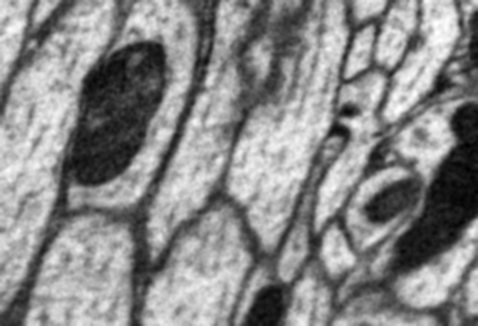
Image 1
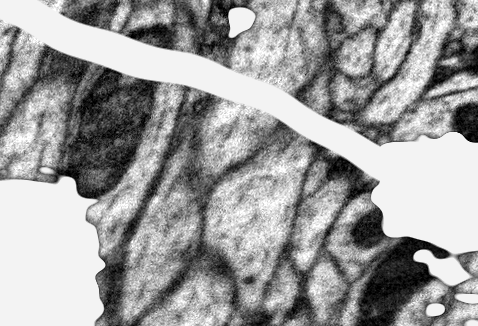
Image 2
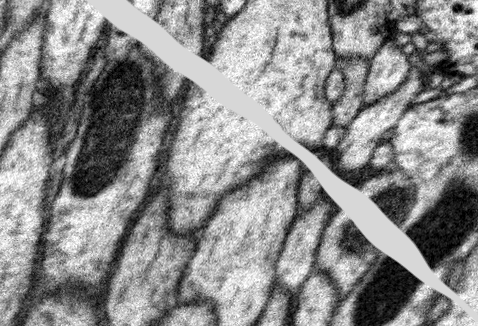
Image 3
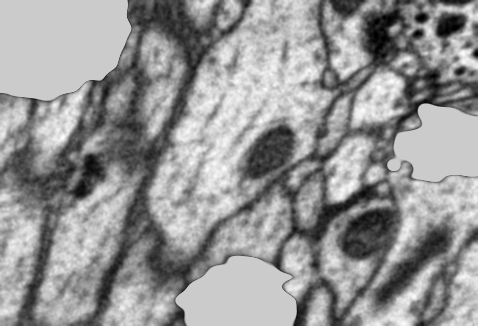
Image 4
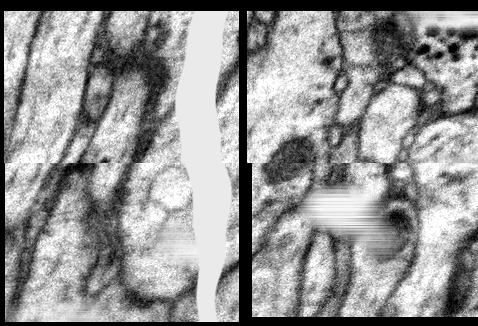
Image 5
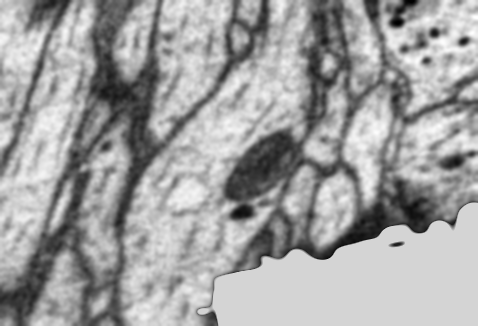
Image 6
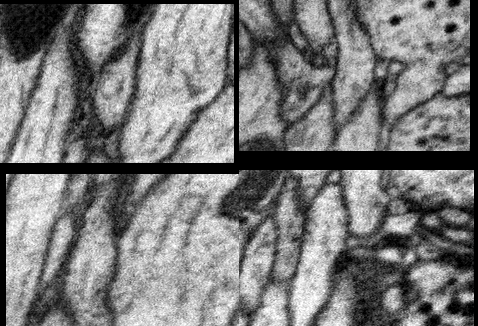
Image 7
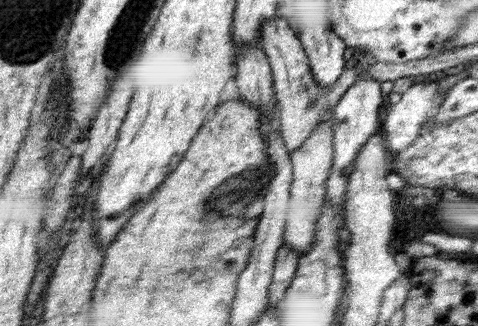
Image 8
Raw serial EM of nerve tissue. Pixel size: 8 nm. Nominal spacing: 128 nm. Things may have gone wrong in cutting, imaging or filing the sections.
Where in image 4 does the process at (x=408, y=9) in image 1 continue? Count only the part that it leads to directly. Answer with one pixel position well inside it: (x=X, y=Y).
(x=384, y=96)

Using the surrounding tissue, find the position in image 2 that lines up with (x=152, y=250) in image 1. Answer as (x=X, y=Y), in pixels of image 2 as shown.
(x=142, y=269)

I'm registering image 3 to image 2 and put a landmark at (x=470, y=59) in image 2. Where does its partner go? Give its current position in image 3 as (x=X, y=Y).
(x=469, y=65)

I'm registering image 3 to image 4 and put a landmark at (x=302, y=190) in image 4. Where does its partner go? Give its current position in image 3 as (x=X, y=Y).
(x=299, y=194)

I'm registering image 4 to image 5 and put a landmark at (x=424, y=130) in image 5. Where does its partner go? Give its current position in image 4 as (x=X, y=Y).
(x=407, y=120)

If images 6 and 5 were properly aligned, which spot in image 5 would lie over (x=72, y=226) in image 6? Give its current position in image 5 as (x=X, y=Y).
(x=59, y=222)

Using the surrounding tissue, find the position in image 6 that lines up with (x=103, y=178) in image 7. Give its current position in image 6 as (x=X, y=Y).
(x=97, y=167)

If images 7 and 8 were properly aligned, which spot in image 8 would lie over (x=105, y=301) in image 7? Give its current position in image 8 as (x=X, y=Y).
(x=99, y=290)

